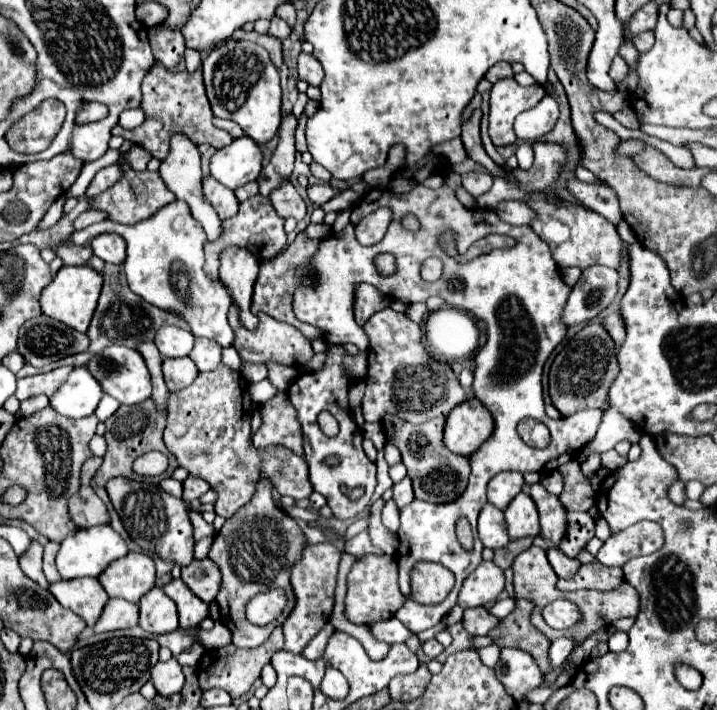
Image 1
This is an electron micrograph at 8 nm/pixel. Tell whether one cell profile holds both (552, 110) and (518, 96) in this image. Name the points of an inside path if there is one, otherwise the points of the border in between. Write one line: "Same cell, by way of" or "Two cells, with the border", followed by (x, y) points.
Two cells, with the border (516, 139), (516, 134), (514, 131), (515, 119), (523, 111), (529, 110), (535, 107), (539, 102), (541, 102), (541, 100), (545, 98), (547, 90)

